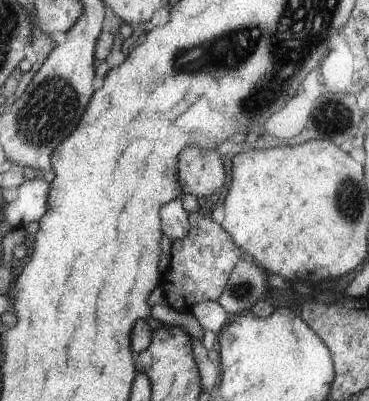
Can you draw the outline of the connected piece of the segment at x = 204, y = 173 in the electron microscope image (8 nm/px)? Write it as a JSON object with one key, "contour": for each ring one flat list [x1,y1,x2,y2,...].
{"contour":[[185,148,179,156,178,180,184,194,207,197,225,182,223,164,215,150]]}

